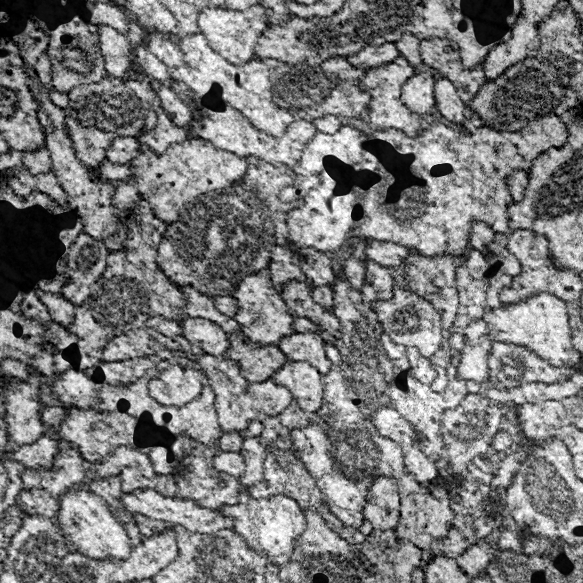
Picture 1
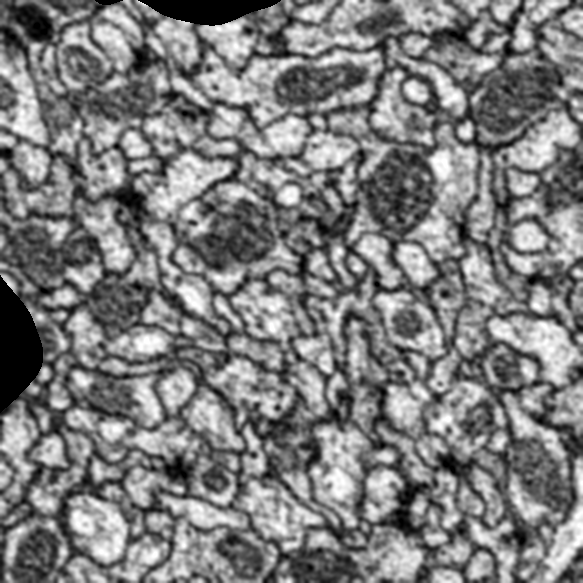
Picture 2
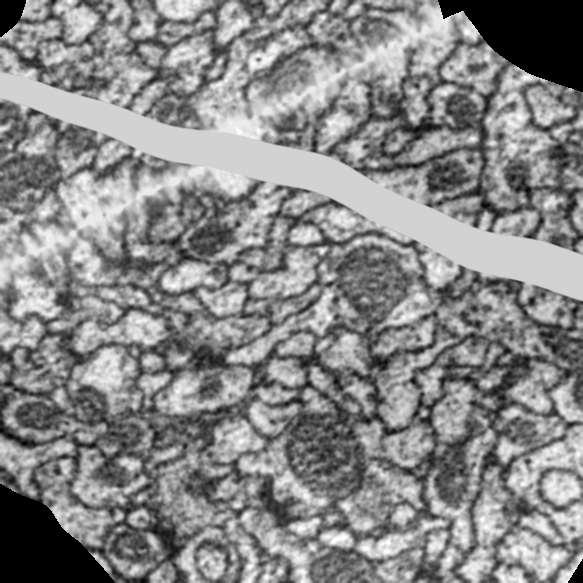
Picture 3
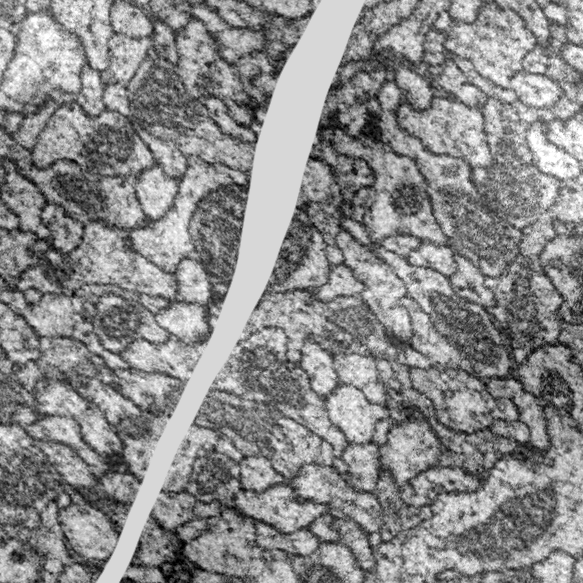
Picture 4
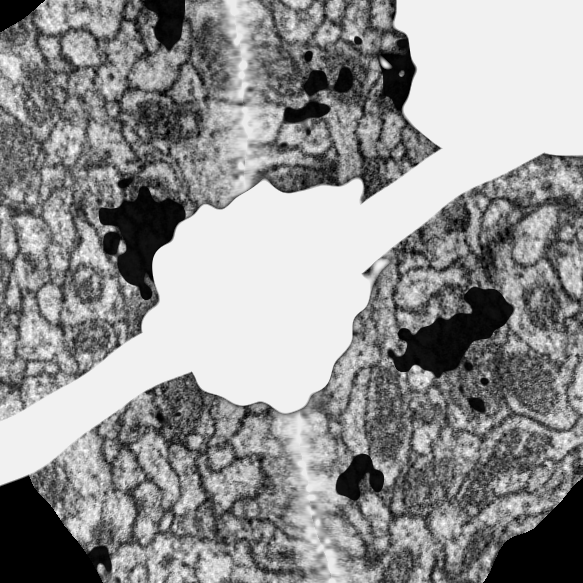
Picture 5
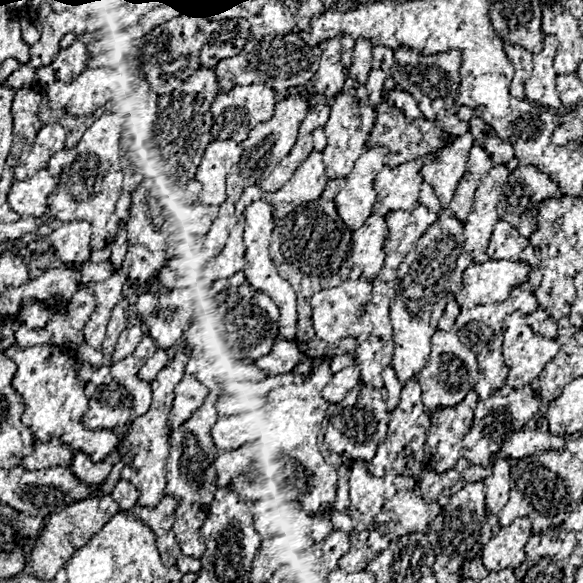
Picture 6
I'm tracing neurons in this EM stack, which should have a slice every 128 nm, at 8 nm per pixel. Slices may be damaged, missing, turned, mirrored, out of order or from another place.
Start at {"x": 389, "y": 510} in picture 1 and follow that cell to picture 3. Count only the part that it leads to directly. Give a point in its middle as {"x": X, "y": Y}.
{"x": 85, "y": 265}

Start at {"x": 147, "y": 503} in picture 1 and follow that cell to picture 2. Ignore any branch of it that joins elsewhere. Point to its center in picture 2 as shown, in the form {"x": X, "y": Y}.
{"x": 198, "y": 512}

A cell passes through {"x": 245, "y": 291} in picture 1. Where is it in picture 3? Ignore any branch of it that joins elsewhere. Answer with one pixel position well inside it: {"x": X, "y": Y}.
{"x": 299, "y": 272}

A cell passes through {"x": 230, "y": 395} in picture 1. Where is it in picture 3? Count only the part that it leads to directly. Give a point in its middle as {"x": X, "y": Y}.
{"x": 245, "y": 224}

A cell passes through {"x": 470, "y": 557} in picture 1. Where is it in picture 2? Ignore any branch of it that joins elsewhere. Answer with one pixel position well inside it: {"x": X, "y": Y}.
{"x": 482, "y": 564}

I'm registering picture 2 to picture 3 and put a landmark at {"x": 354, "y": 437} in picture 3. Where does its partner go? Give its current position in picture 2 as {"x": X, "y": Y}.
{"x": 371, "y": 172}

